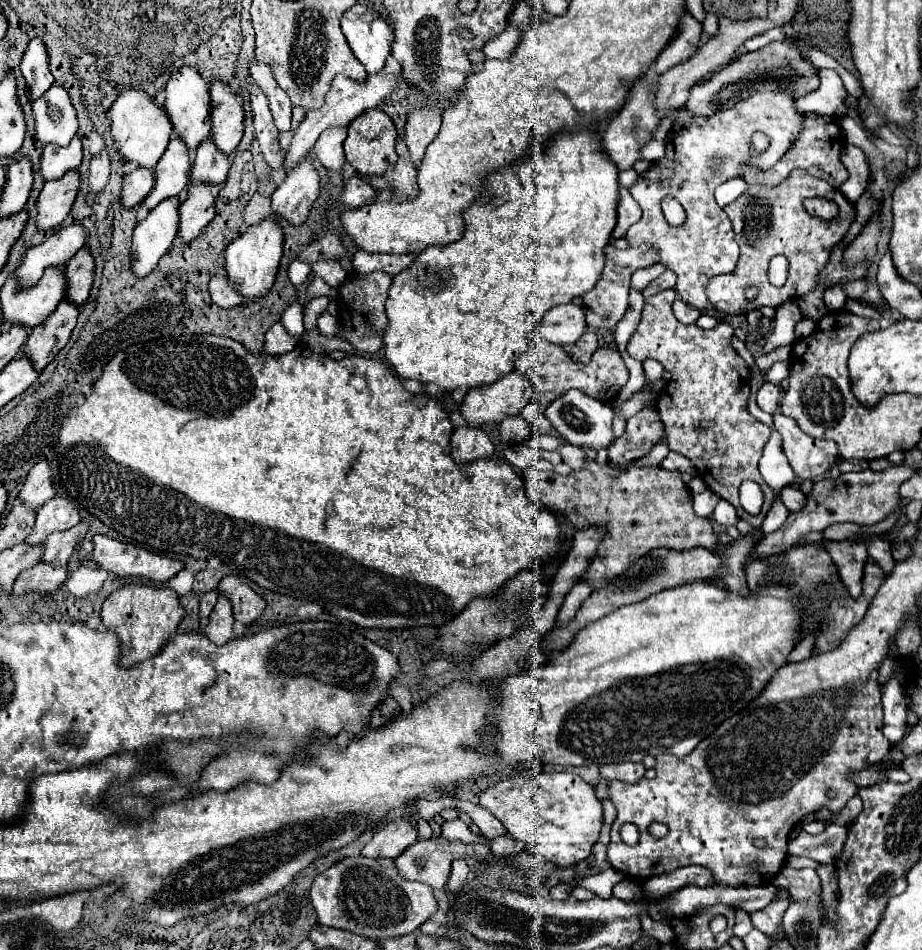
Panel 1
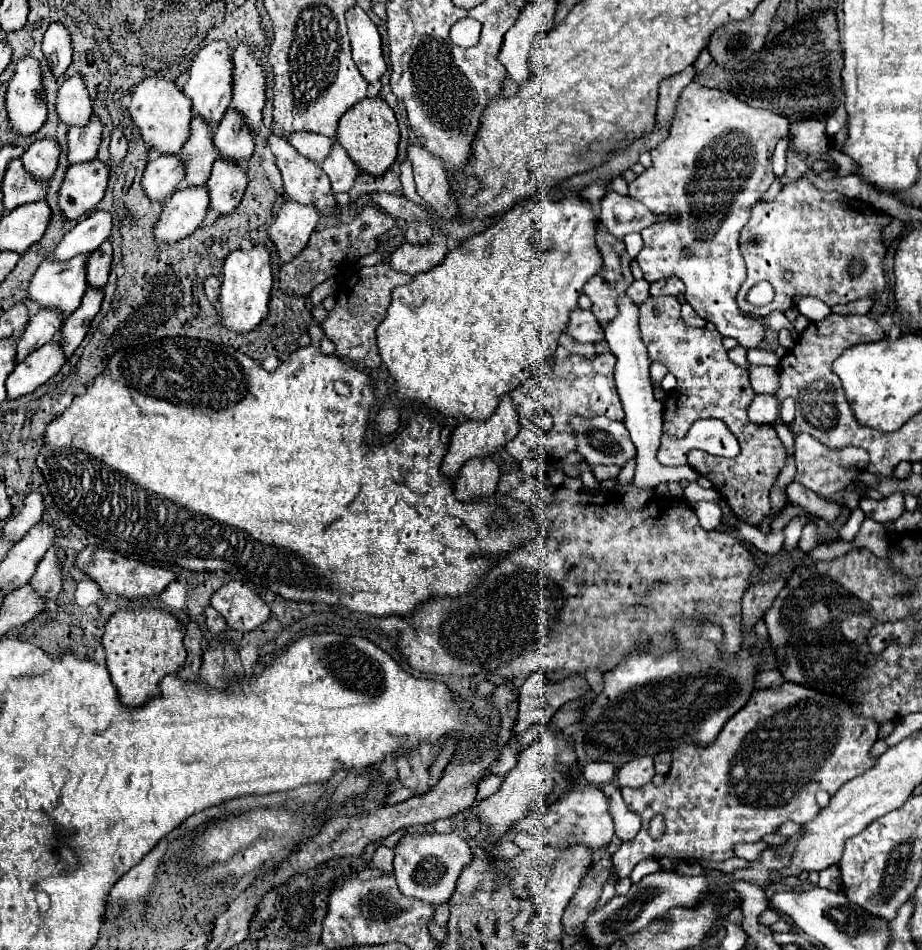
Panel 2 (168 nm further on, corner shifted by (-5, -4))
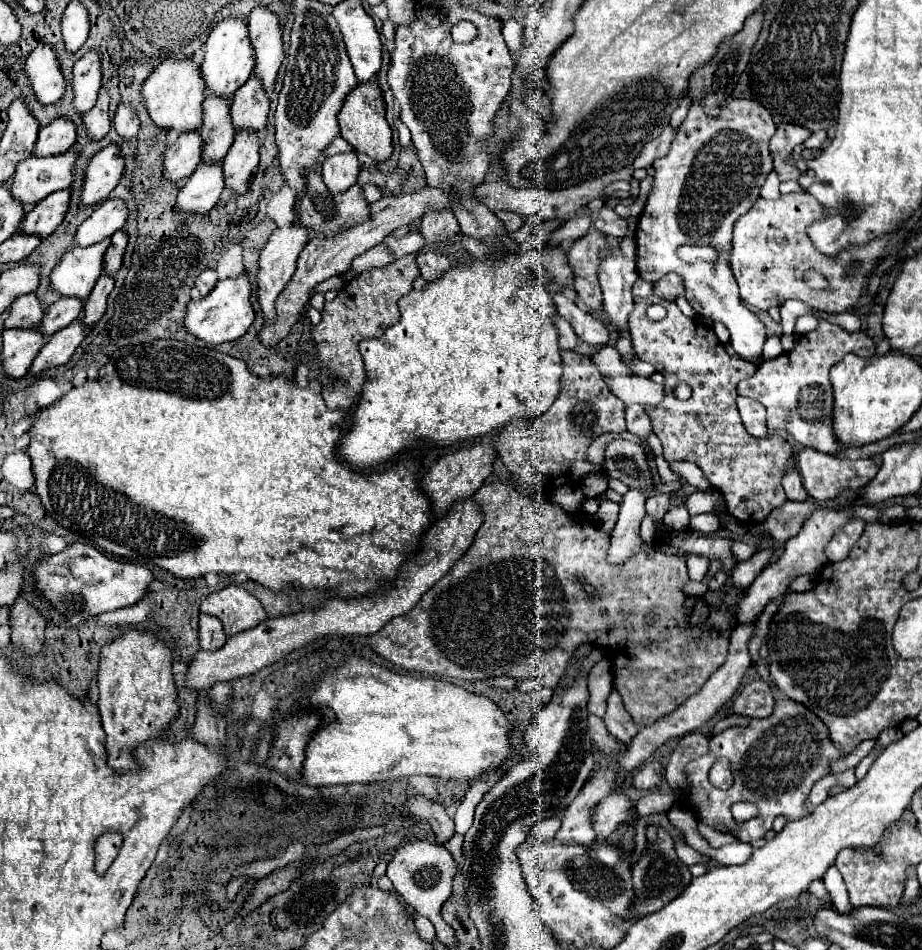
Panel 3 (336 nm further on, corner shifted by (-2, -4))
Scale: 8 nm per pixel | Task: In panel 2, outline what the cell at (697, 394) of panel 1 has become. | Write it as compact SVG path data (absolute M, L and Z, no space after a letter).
M649 296L639 306L639 328L641 338L647 346L649 360L661 362L667 366L671 374L677 378L677 388L669 392L663 408L665 424L663 428L683 438L691 424L699 418L719 418L727 424L727 428L739 440L741 452L735 458L711 456L707 452L691 450L687 454L689 466L701 476L709 478L713 488L721 494L721 498L729 504L729 508L737 514L739 520L759 526L771 514L769 492L775 484L777 474L785 466L785 448L777 438L773 426L757 426L747 418L747 406L755 398L755 392L749 384L749 374L745 368L735 366L727 358L727 350L723 346L723 336L717 330L707 328L691 328L681 320L681 304L673 296Z

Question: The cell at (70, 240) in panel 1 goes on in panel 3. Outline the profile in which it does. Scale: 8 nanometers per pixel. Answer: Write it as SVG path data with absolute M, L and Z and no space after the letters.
M104 200L94 210L94 214L78 228L74 242L78 246L90 246L100 242L102 238L110 238L116 230L122 230L122 226L126 224L126 214L128 206L124 200Z

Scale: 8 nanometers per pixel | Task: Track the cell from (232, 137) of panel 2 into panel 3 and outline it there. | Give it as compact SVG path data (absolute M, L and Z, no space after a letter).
M254 74L242 88L236 90L232 98L232 120L238 130L250 128L260 132L268 124L266 122L268 110L270 110L268 92L262 90L262 82L258 82L258 76Z

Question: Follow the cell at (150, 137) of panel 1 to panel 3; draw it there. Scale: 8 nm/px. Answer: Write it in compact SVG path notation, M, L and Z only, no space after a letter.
M166 58L162 64L154 68L154 72L148 76L144 82L142 90L146 108L150 118L166 130L196 130L202 126L202 102L206 98L206 86L202 82L202 72L200 72L200 60L194 58Z

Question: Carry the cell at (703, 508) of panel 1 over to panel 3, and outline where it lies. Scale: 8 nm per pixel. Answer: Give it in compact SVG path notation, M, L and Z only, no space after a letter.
M698 514L698 516L692 516L690 530L698 532L698 534L712 534L712 532L720 530L720 522L718 522L716 514Z

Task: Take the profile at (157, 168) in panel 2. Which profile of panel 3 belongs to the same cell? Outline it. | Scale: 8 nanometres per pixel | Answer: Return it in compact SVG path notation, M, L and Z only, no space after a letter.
M198 130L182 132L178 140L168 146L166 156L164 156L164 174L168 180L178 182L182 178L188 178L198 164L202 162L202 138Z

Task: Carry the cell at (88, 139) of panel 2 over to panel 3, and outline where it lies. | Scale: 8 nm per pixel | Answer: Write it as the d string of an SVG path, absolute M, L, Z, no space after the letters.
M106 88L100 90L100 98L96 102L96 106L92 110L88 110L84 114L84 124L86 124L86 132L90 138L104 138L110 130L110 116L108 116L108 104L110 104L110 96L106 92Z

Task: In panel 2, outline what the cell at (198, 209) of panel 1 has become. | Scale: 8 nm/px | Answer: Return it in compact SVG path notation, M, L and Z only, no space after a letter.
M219 158L213 162L213 170L205 186L209 190L209 210L219 216L231 214L243 196L247 176L239 164Z

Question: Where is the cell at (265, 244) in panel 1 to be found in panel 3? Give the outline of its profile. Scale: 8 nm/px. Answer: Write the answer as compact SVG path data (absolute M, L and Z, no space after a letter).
M240 274L238 278L230 280L220 280L216 288L200 300L190 300L186 306L186 316L184 316L184 330L212 346L222 344L222 342L232 342L238 340L254 322L254 310L250 304L250 282L248 274Z

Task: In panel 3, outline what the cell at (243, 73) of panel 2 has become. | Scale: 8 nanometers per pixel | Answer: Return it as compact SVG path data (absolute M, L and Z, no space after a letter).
M258 6L250 12L250 40L256 52L256 68L264 82L264 88L270 90L274 78L284 60L284 42L282 42L282 24L280 18L266 6Z

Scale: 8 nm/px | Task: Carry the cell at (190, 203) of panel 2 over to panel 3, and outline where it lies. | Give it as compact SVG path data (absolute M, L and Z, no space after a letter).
M202 162L182 186L176 206L186 212L208 214L220 200L224 188L222 166L218 162Z

